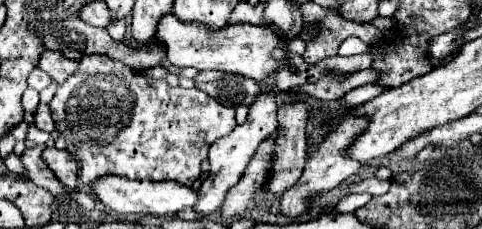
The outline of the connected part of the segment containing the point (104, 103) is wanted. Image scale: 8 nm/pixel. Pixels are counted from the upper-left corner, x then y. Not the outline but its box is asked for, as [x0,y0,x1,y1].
[49,54,235,188]

